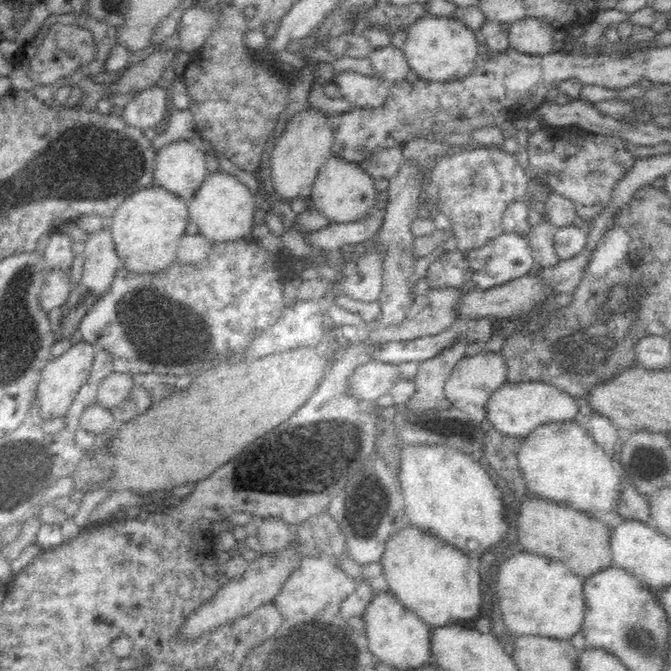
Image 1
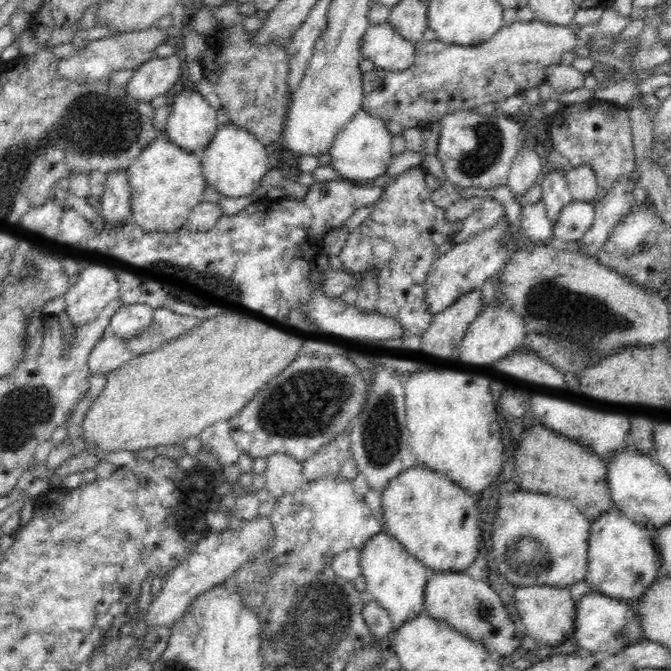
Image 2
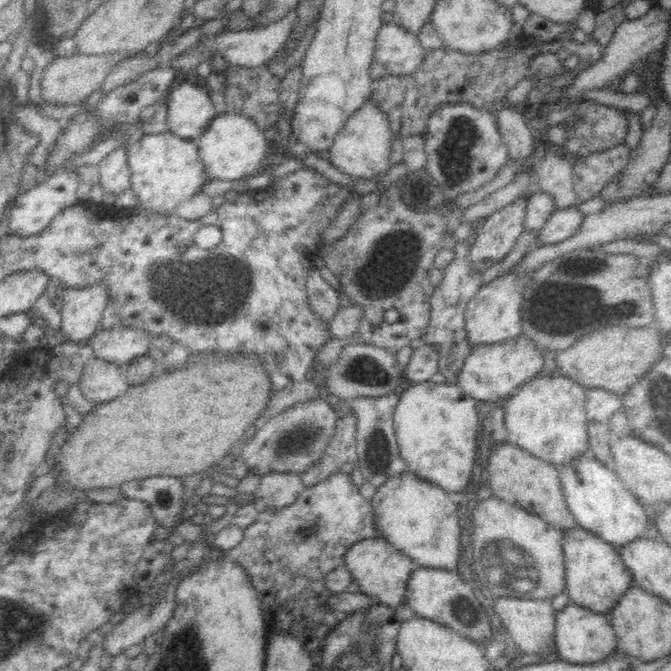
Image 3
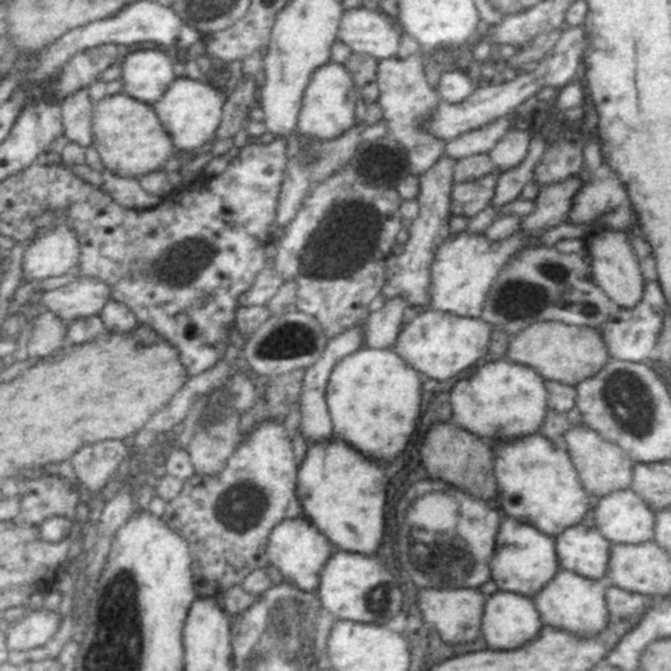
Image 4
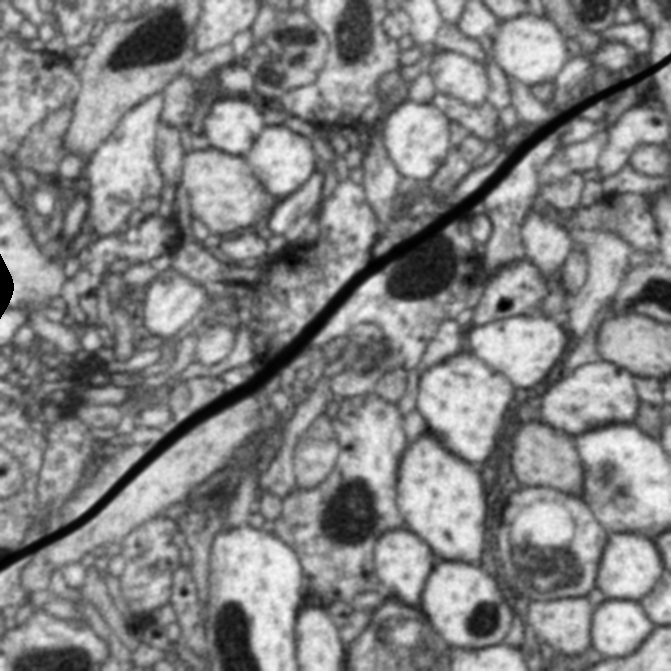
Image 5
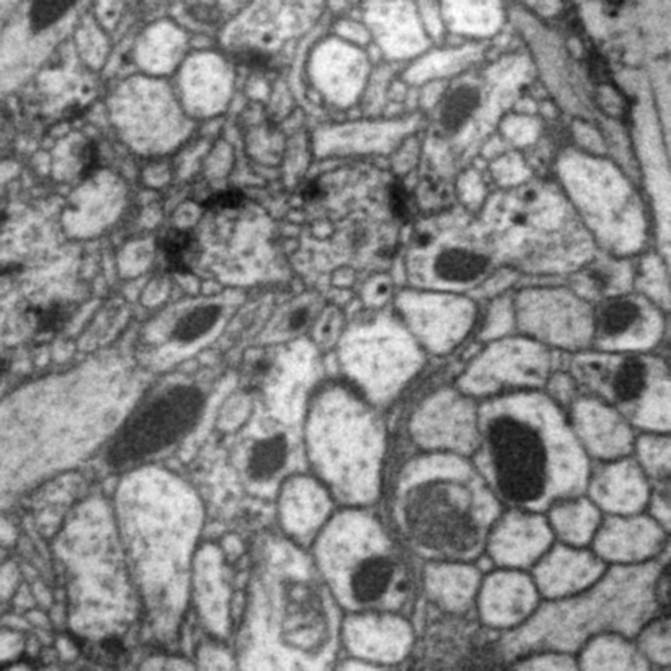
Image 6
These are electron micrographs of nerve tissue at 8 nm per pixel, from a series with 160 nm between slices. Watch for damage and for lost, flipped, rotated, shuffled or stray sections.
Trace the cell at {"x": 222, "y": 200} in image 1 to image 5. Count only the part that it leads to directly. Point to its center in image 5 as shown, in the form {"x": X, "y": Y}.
{"x": 282, "y": 160}

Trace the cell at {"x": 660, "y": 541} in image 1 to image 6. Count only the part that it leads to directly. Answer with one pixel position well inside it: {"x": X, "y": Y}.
{"x": 529, "y": 456}

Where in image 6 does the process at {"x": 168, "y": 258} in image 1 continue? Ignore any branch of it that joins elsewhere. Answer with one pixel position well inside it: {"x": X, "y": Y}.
{"x": 143, "y": 113}

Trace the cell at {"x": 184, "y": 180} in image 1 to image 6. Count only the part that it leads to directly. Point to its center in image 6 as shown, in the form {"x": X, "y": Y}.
{"x": 162, "y": 44}

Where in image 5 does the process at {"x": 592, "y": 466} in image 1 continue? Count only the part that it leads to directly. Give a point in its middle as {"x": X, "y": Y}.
{"x": 596, "y": 394}

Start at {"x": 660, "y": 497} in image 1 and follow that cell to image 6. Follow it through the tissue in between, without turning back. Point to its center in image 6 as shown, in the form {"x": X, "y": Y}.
{"x": 606, "y": 436}

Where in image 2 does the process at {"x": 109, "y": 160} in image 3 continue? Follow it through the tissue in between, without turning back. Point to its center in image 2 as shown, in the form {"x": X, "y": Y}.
{"x": 115, "y": 204}

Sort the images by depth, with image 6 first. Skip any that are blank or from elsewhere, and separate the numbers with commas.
6, 5, 4, 3, 2, 1

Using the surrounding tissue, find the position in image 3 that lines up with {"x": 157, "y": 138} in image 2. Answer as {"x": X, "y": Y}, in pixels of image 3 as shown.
{"x": 157, "y": 136}

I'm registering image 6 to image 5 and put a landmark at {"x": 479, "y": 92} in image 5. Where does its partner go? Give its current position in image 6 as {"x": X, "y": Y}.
{"x": 407, "y": 38}

